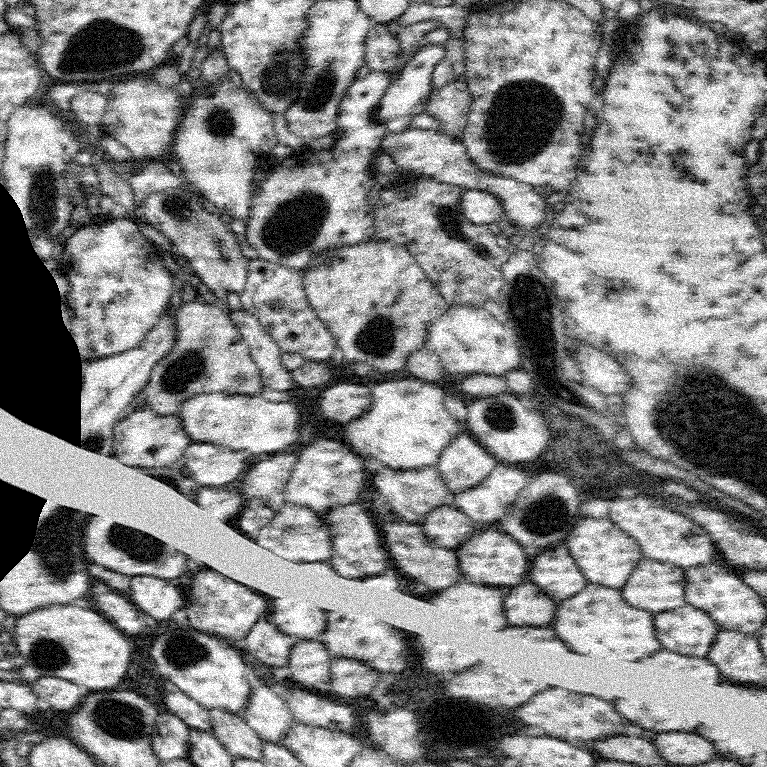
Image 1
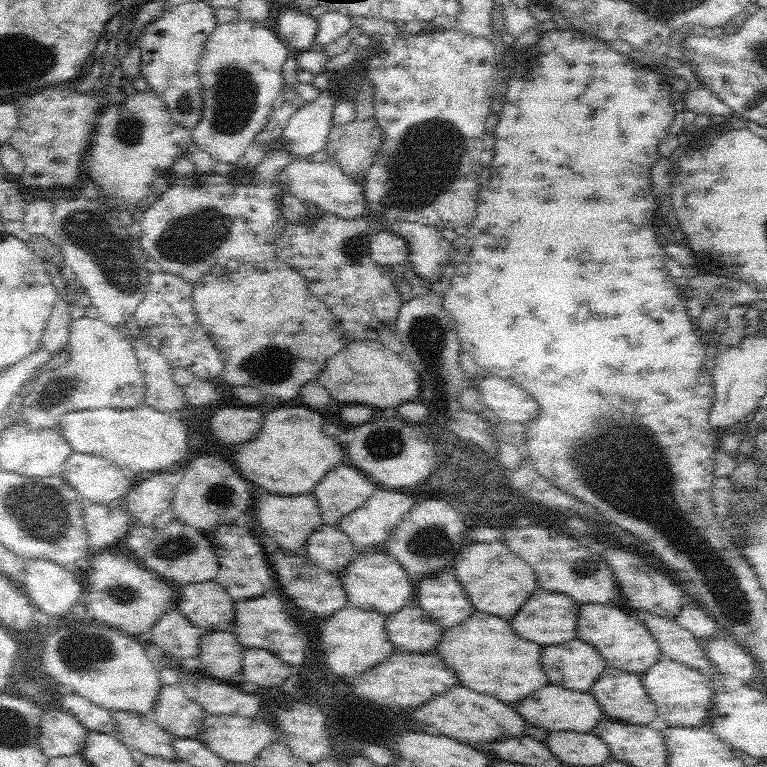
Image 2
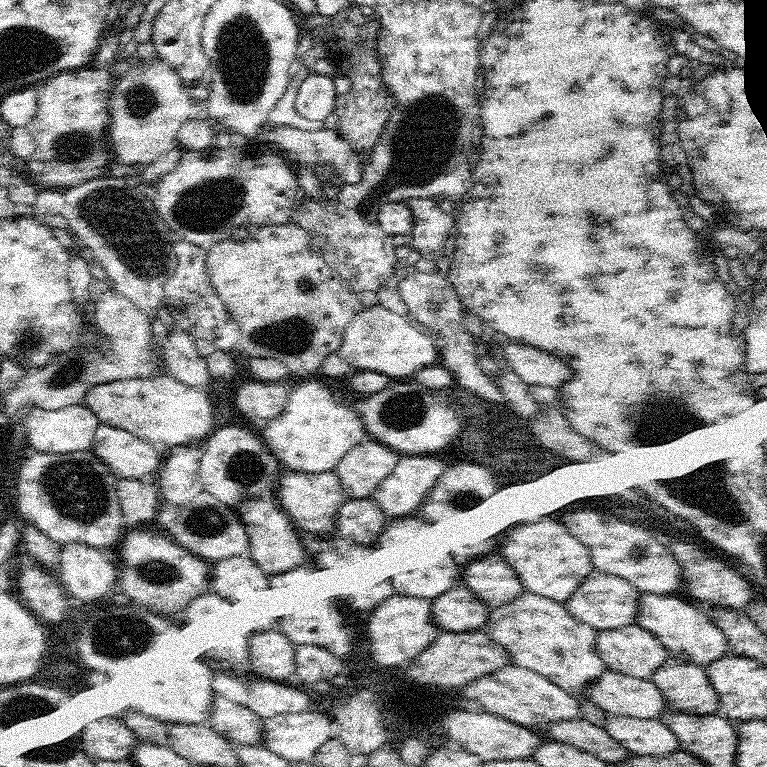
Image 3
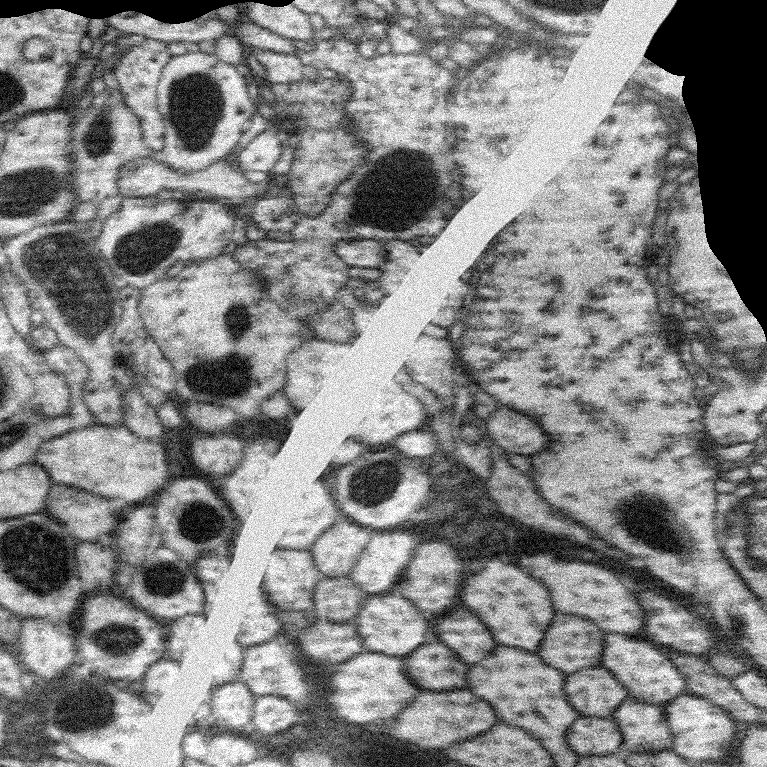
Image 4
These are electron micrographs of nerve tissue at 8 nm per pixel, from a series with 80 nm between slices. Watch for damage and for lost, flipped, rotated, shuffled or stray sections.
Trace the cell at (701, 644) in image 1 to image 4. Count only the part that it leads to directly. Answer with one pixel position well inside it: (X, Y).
(595, 692)

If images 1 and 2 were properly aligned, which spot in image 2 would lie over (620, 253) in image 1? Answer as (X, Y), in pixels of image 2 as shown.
(523, 280)

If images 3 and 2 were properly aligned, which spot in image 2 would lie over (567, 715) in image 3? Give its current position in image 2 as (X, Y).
(517, 732)

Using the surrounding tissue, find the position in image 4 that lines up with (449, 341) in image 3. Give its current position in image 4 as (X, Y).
(435, 405)

